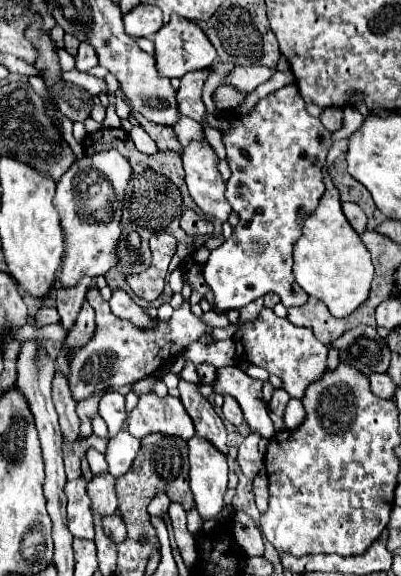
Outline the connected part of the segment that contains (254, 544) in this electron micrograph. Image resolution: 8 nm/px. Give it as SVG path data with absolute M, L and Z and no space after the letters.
M241 512L233 516L233 536L235 536L235 542L241 546L241 550L245 552L245 556L263 556L265 552L263 536L249 516Z

